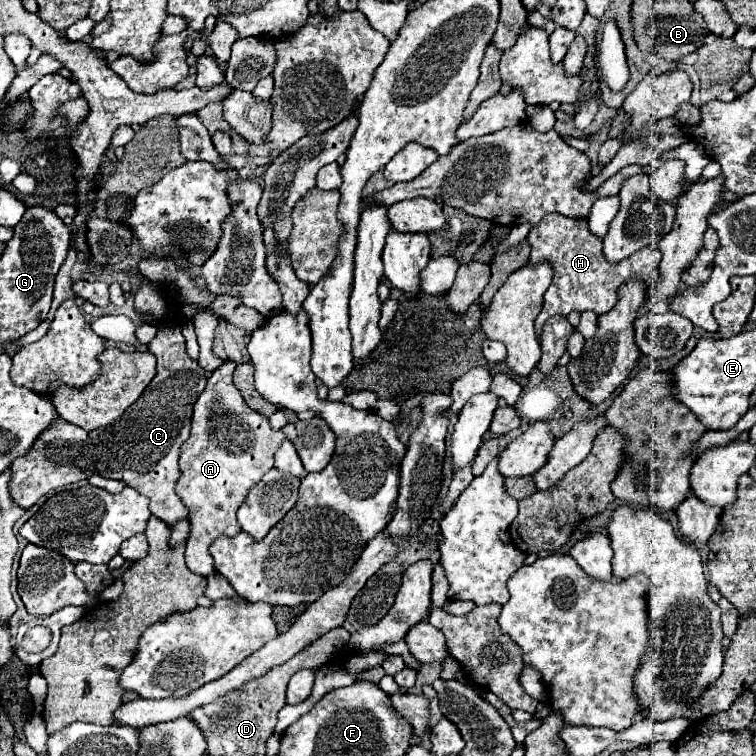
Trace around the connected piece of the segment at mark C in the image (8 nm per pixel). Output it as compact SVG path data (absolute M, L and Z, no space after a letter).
M159 325L155 339L149 343L149 351L157 357L157 375L145 393L117 421L97 431L85 431L57 419L49 431L41 433L25 457L13 461L9 495L19 507L29 509L49 491L89 479L91 475L101 475L125 481L141 495L149 497L151 513L167 525L187 517L187 509L175 493L175 483L179 479L179 447L189 437L193 405L205 389L207 373L187 355L179 325Z

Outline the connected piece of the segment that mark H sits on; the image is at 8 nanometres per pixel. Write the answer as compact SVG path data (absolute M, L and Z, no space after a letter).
M549 213L539 225L533 225L527 241L531 245L529 263L551 263L553 267L553 283L545 291L545 301L539 317L535 319L535 333L541 335L541 327L553 315L569 315L571 311L595 311L597 315L609 313L619 297L619 287L625 281L645 281L645 285L653 285L657 279L657 269L661 261L661 253L657 245L647 245L639 249L625 261L617 265L609 263L603 257L603 241L595 233L589 231L587 219L571 219L565 215Z

